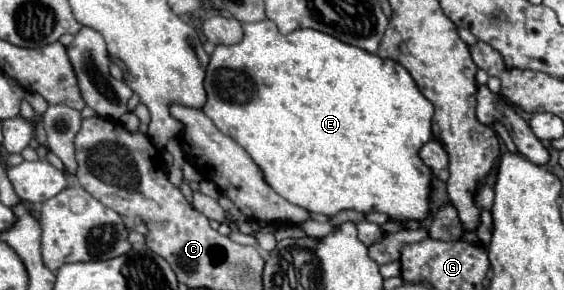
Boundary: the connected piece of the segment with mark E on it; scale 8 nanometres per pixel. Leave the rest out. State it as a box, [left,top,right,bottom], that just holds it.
[203,20,433,222]

